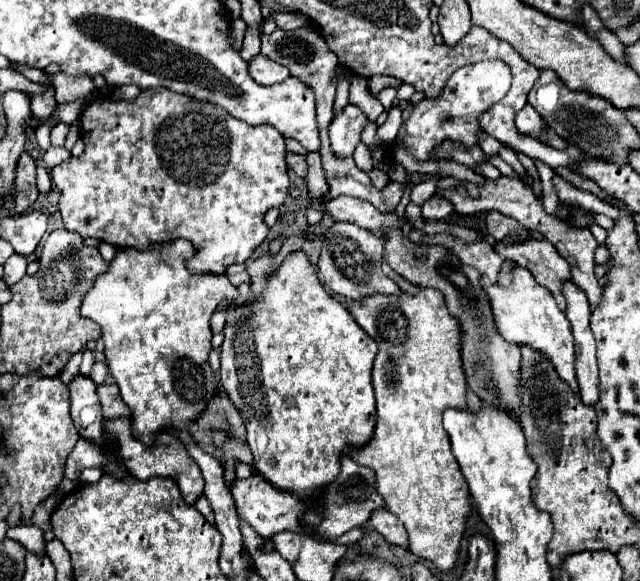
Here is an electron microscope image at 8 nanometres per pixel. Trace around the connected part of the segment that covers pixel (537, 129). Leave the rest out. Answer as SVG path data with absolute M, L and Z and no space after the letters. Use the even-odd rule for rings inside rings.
M527 103L519 113L517 113L517 129L521 129L523 135L539 139L541 133L547 129L547 123L541 119L541 115Z

